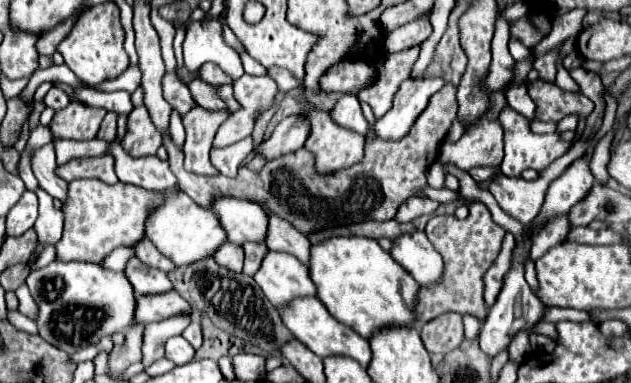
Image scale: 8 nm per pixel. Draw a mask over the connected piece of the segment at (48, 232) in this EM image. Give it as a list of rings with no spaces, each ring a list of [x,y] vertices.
[[[34,188],[34,190],[38,196],[38,202],[40,202],[40,214],[34,224],[34,230],[38,232],[38,240],[40,240],[40,244],[56,244],[62,236],[64,216],[58,208],[54,208],[50,194],[42,192],[42,188]]]

